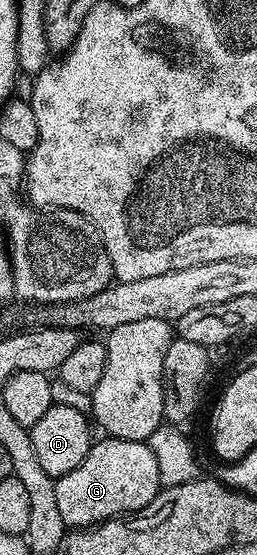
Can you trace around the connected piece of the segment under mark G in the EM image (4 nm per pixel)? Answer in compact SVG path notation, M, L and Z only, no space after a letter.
M109 436L103 439L91 445L88 456L72 472L54 479L56 505L67 527L96 526L109 518L141 512L149 507L162 486L156 456L149 444Z

